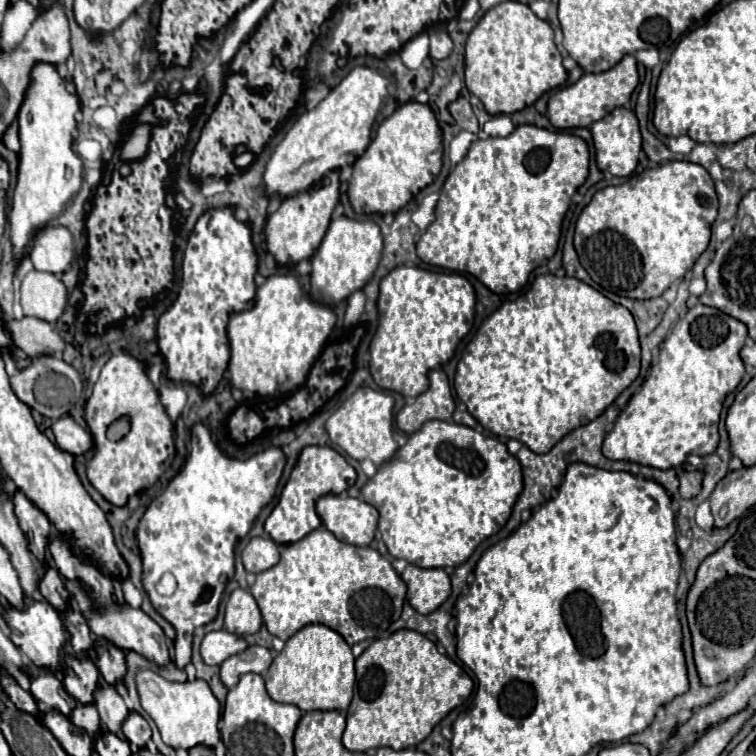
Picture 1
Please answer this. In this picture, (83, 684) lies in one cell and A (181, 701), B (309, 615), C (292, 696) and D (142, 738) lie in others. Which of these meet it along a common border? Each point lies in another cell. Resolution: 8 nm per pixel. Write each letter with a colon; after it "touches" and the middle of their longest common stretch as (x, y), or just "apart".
A: apart
B: apart
C: apart
D: apart

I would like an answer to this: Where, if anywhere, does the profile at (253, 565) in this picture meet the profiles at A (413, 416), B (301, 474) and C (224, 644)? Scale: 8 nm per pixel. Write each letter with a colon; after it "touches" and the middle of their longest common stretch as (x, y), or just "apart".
A: apart
B: touches (273, 540)
C: apart

